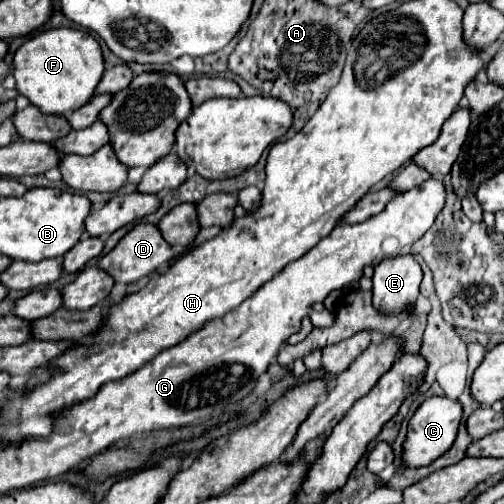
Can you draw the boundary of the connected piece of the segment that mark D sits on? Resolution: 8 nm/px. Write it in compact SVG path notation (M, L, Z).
M140 223L136 225L130 233L126 233L120 243L110 251L106 253L98 265L100 269L104 269L114 281L122 281L122 283L138 283L146 277L150 277L152 273L156 273L158 267L166 265L170 259L172 259L172 247L164 241L164 237L160 235L158 227L156 225L150 225L150 223Z

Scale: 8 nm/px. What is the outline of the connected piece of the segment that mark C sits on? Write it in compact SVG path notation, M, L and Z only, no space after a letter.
M428 397L414 413L414 417L408 423L408 439L404 443L404 453L402 459L408 467L422 467L422 465L430 465L436 457L440 457L442 453L446 453L458 433L460 427L460 419L462 419L462 405L460 401L448 399L448 397Z

